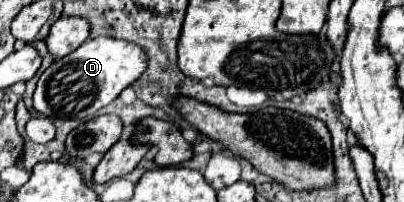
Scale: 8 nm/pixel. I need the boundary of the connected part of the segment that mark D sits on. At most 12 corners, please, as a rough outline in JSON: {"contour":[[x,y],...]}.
{"contour":[[92,37],[38,79],[34,109],[90,119],[146,71],[136,43]]}

